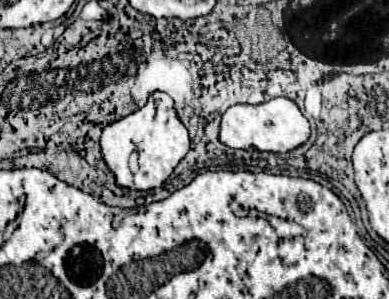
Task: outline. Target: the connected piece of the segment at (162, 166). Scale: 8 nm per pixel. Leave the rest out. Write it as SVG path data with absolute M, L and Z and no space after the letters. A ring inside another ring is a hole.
M154 92L142 108L104 126L100 146L102 156L114 172L118 186L134 190L152 190L162 186L164 180L172 174L172 170L178 166L178 162L186 156L186 152L190 150L190 136L174 110L172 98L164 92ZM134 152L138 154L138 168L130 168L130 156Z

